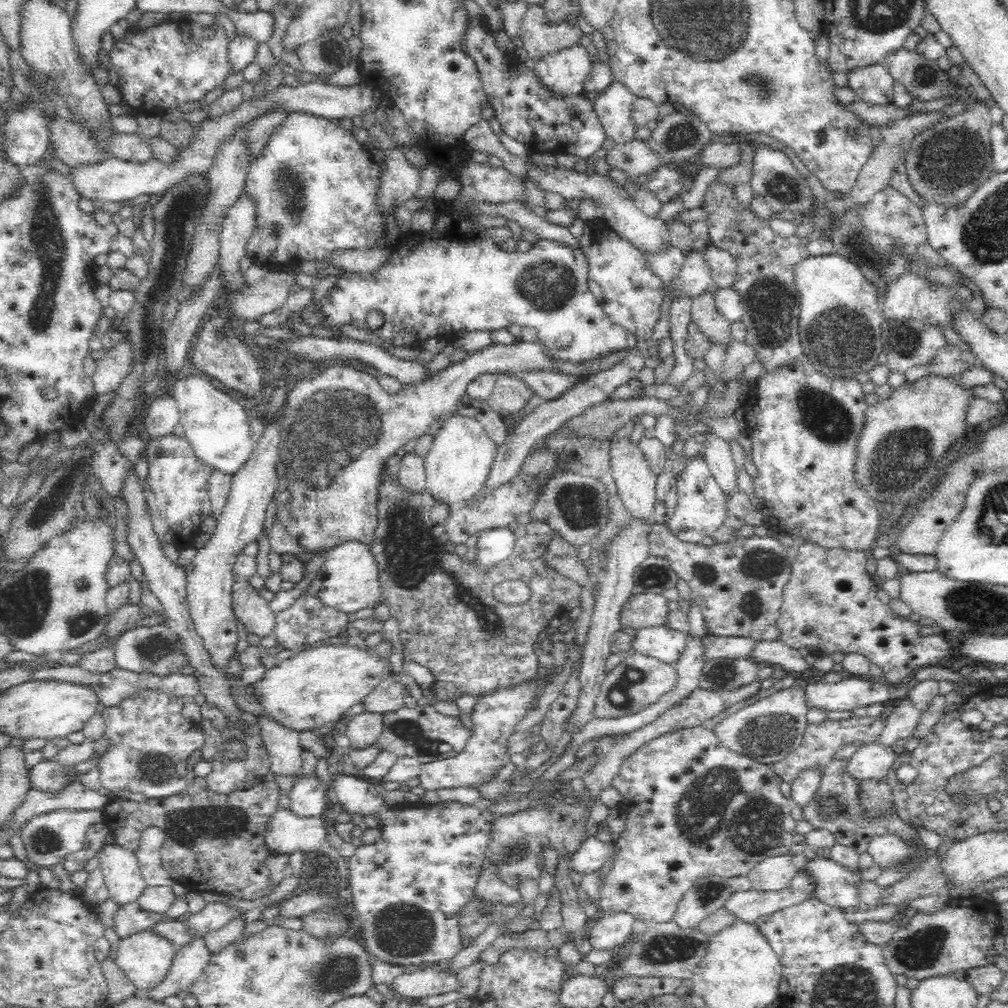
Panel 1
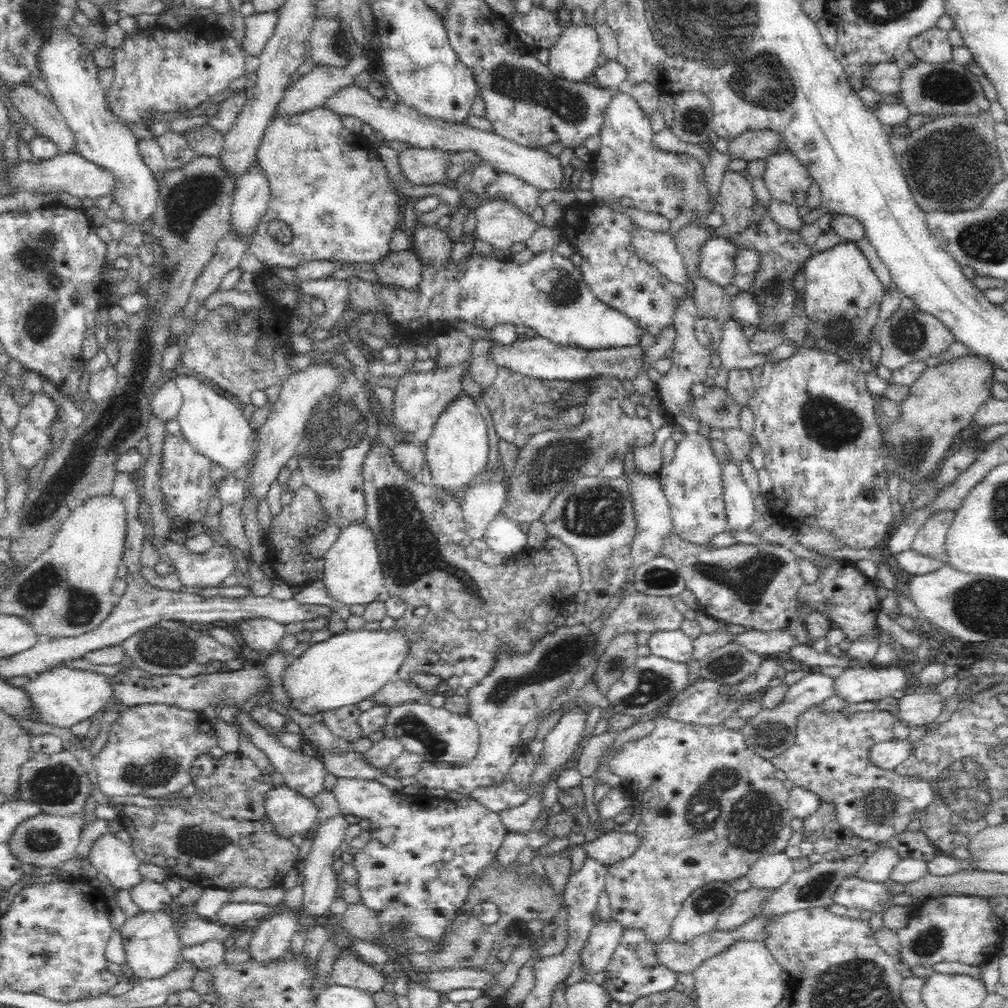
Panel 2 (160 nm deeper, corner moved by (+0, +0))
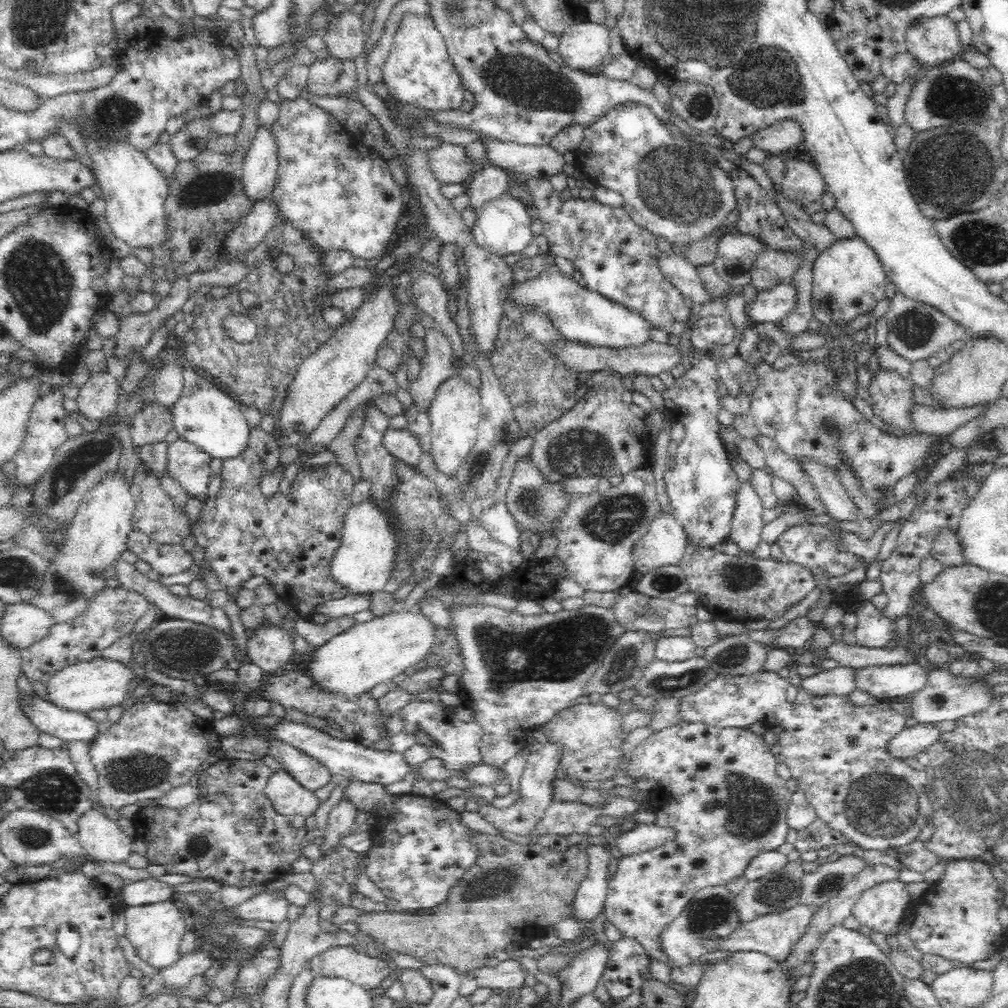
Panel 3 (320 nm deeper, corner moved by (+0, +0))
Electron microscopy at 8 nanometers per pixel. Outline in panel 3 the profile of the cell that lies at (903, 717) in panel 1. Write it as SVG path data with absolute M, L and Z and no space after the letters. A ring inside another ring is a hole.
M936 668L927 673L926 684L910 695L907 715L922 724L933 724L942 720L956 720L986 708L991 699L989 683L982 681L981 673L975 678L952 676L948 668Z

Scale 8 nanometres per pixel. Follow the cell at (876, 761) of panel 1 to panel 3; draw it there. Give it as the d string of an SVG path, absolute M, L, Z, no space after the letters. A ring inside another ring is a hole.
M916 723L891 738L886 743L885 749L892 758L905 761L922 752L924 747L930 746L930 743L933 743L940 733L940 729L932 724Z

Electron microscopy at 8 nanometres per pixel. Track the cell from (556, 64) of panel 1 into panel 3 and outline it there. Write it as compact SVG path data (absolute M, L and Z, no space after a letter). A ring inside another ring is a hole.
M588 21L568 26L558 37L558 54L564 58L564 66L582 72L599 70L602 58L608 54L609 45L614 41L605 24Z

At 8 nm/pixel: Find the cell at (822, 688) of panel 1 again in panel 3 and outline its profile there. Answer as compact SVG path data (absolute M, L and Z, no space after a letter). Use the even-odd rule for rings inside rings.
M912 661L853 669L854 688L874 698L905 699L927 681L926 669Z

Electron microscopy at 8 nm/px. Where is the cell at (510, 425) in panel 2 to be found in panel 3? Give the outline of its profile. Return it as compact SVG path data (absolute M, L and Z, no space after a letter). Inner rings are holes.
M505 315L498 328L495 352L491 354L494 377L498 379L502 393L510 403L516 423L518 440L533 436L546 426L559 420L577 404L576 389L578 374L554 361L552 354L544 350L541 343L531 339L522 326L512 324Z

